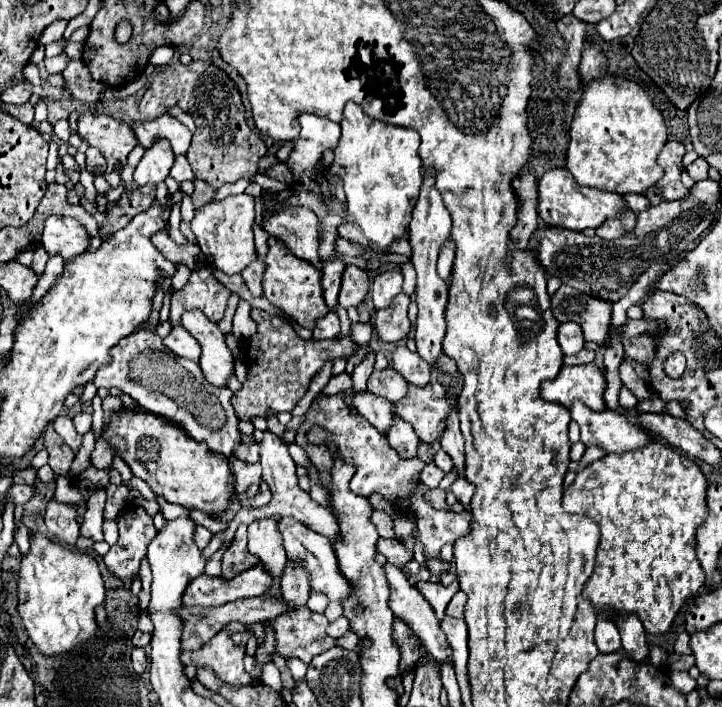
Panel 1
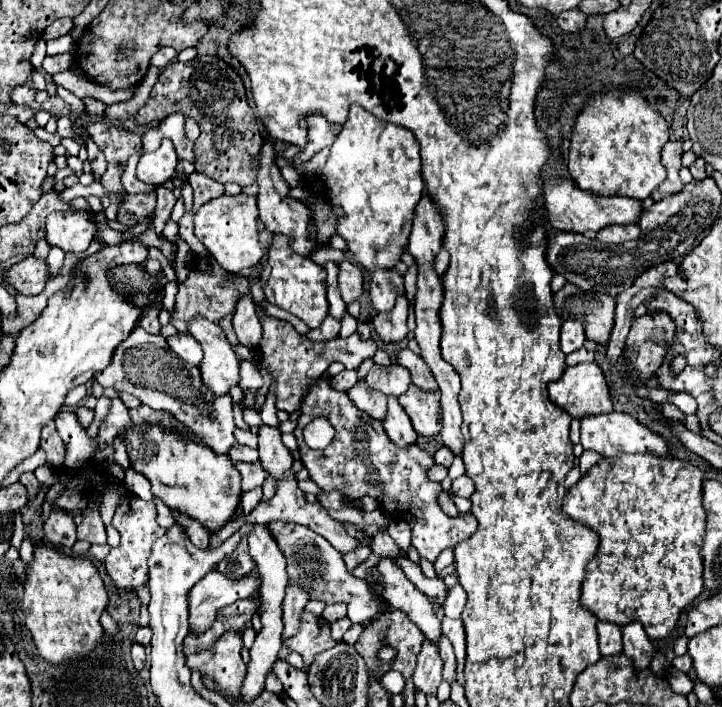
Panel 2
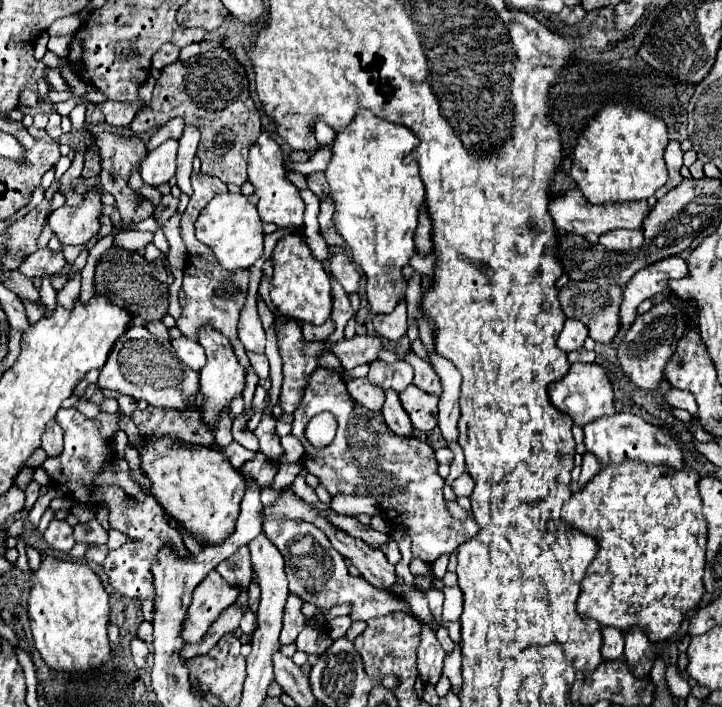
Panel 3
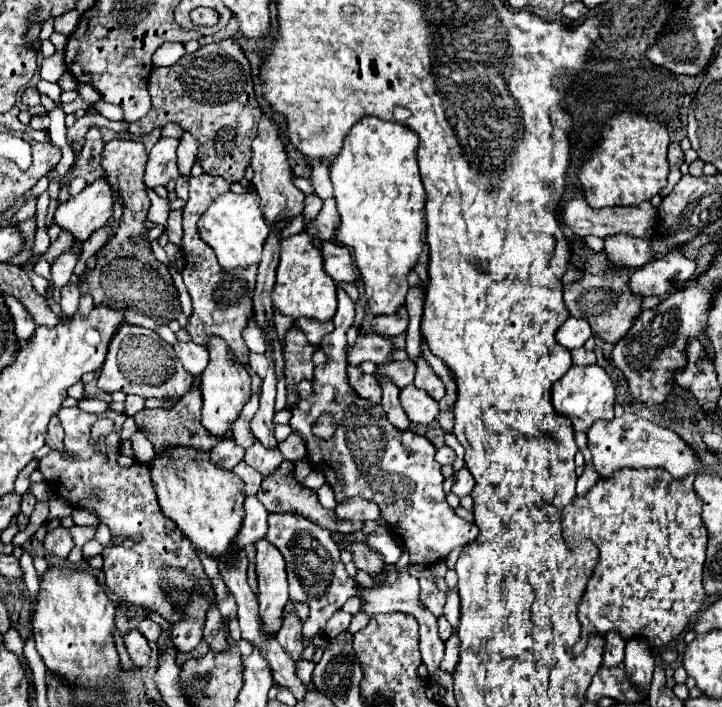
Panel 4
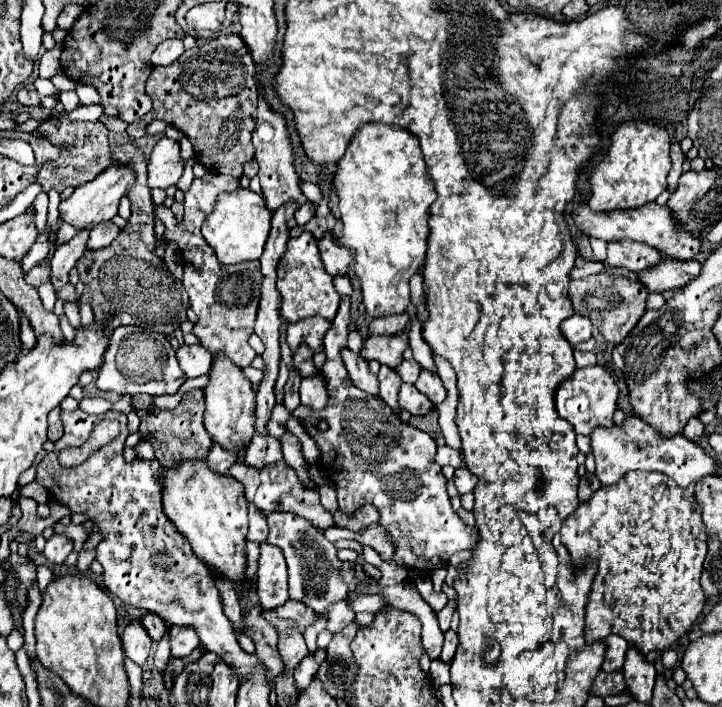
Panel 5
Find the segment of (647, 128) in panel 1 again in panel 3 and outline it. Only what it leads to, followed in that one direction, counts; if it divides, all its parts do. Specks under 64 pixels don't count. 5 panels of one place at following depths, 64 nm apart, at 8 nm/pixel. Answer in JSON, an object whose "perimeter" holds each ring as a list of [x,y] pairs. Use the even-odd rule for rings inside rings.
{"perimeter":[[[604,104],[582,128],[574,146],[570,176],[592,204],[646,200],[666,184],[664,148],[668,146],[666,122],[646,110],[624,104]]]}

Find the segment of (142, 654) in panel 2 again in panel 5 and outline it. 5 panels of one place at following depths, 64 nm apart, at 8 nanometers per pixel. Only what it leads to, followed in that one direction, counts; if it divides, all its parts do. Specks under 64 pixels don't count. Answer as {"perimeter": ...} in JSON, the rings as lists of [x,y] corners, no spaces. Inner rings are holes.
{"perimeter":[[[134,622],[130,626],[124,628],[122,632],[122,646],[124,646],[124,652],[130,660],[134,660],[136,664],[144,666],[148,656],[150,656],[150,646],[152,646],[152,640],[150,636],[146,634],[146,630],[142,628],[140,622]]]}

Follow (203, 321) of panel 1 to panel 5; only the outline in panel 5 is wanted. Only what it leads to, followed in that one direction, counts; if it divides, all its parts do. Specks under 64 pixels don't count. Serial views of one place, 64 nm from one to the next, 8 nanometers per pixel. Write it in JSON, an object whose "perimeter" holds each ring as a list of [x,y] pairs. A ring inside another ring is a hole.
{"perimeter":[[[214,356],[212,368],[208,372],[208,384],[204,388],[204,428],[212,436],[212,440],[228,450],[238,450],[244,454],[248,440],[254,436],[254,408],[256,408],[256,394],[252,392],[252,384],[242,374],[242,368],[232,364],[228,356]]]}

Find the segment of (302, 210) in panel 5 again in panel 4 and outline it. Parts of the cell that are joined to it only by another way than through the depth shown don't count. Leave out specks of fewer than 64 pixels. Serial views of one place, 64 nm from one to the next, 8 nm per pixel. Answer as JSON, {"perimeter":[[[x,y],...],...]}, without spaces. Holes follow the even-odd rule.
{"perimeter":[[[303,213],[291,220],[288,227],[282,230],[282,238],[290,237],[290,235],[298,234],[304,230],[304,215]]]}

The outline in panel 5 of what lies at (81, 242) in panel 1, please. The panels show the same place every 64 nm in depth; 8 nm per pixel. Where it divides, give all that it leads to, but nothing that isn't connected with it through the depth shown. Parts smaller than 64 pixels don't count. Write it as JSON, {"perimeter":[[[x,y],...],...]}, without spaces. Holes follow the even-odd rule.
{"perimeter":[[[126,166],[106,168],[92,182],[80,184],[70,198],[60,202],[58,210],[60,210],[62,222],[72,224],[76,230],[86,230],[86,228],[94,228],[96,224],[112,220],[116,216],[116,212],[118,212],[118,202],[128,192],[128,188],[132,186],[132,180],[134,180],[134,172],[130,168],[126,168]]]}

